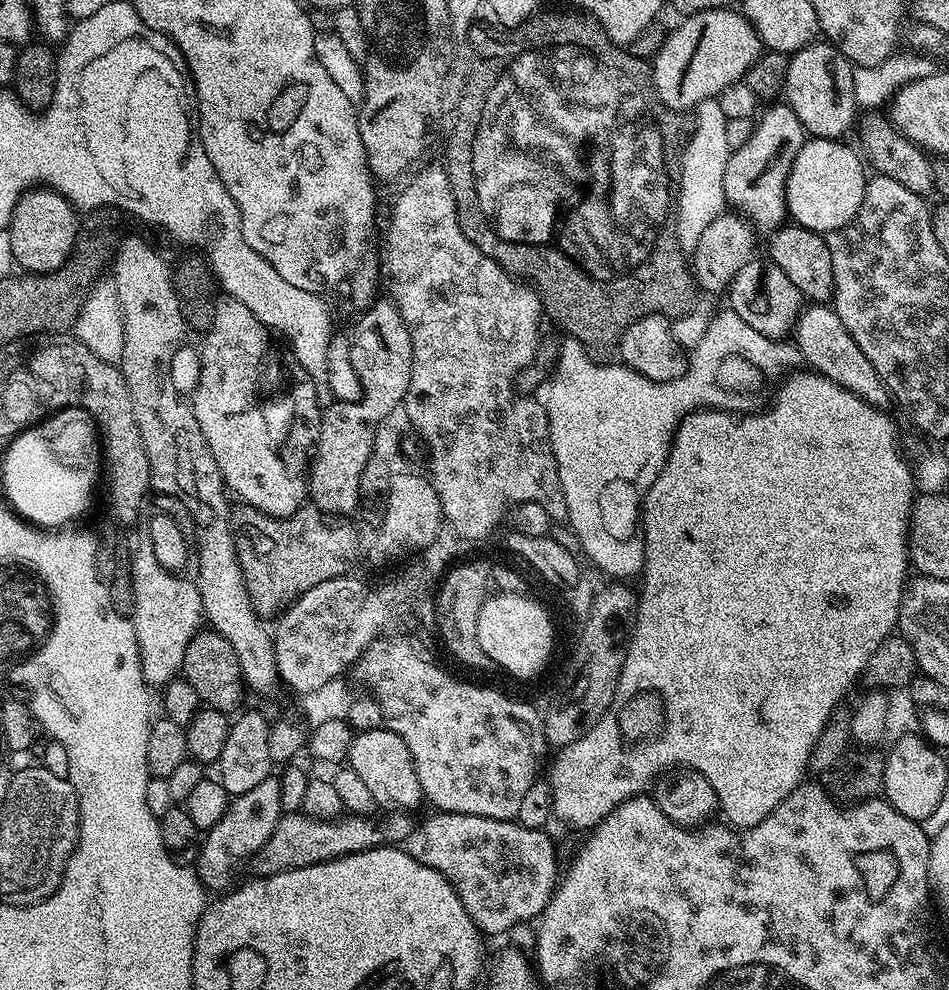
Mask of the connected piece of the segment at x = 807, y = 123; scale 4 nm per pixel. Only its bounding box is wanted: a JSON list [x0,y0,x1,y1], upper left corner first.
[782,42,858,138]

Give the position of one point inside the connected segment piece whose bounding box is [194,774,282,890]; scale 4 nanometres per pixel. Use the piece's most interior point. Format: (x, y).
(250, 818)

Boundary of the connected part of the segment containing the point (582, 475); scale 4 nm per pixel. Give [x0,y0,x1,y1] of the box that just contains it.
[542,339,680,578]

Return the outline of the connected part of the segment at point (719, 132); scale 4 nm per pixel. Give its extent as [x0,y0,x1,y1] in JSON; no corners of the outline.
[674,99,730,246]

